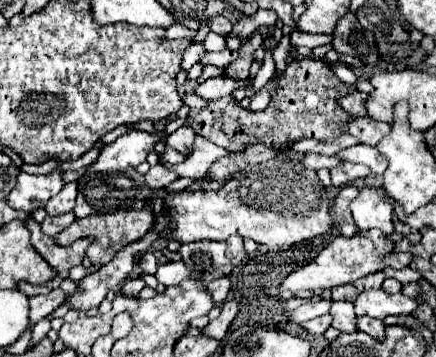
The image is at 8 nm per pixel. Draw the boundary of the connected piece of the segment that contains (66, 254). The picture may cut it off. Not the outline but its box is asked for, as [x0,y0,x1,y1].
[16,216,92,296]

